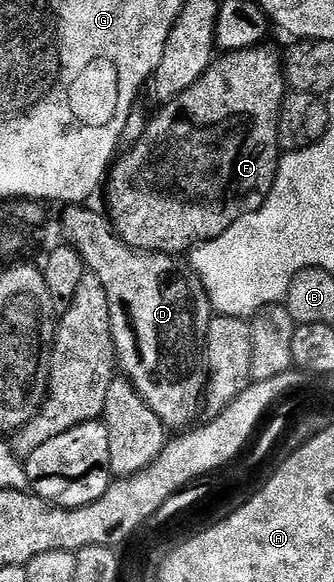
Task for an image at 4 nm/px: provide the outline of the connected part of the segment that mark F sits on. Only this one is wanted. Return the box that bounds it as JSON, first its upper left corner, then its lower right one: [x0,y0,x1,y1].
[106,45,286,257]

